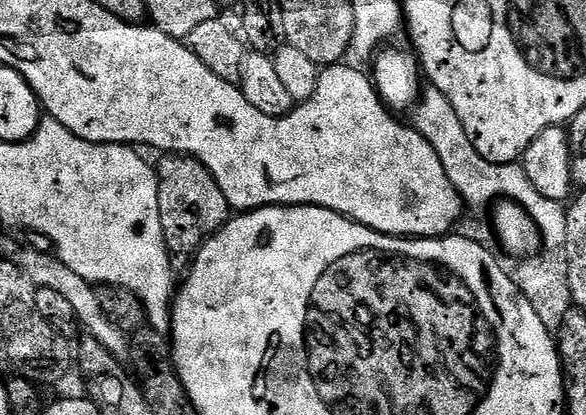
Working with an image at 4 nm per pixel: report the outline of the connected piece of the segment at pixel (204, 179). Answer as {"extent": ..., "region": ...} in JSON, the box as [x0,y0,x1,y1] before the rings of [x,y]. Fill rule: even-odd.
{"extent":[156,156,230,259],"region":[[[166,156],[156,166],[158,178],[158,213],[164,230],[165,246],[171,257],[189,259],[197,254],[205,240],[230,219],[230,207],[213,182],[205,165],[187,156]]]}

